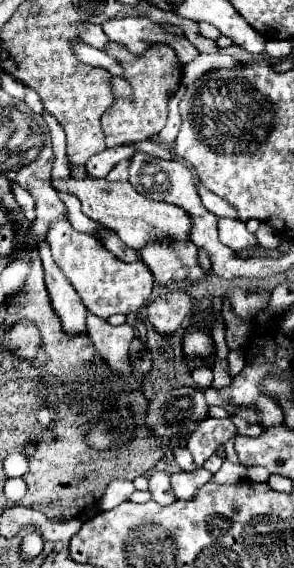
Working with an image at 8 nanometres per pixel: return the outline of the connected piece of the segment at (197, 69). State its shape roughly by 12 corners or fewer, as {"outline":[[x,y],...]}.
{"outline":[[201,53],[183,67],[183,85],[213,67],[237,63],[231,55]]}

